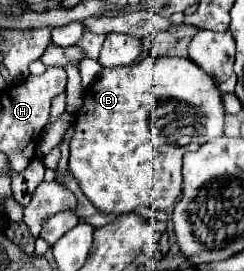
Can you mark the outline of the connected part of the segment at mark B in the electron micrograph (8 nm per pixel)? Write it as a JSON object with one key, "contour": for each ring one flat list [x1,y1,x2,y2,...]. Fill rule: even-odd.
{"contour":[[149,56,147,60,139,62,139,64,131,64,131,66,119,66,119,68,105,68,99,76,99,80,95,84,91,84,85,92,85,102,79,108,79,112,75,114,75,134,71,138,71,156,69,156,69,170,71,174,77,178,81,192,85,194,85,198,99,210,105,214,123,214,123,212,131,212,135,208,155,208,155,210,167,210,171,208,177,198,181,196,181,160,185,152,191,150,199,150,205,142,223,136,223,102,221,102,221,92,217,90,217,84,213,82,213,78,209,78,209,74,205,74,191,58,179,58,179,56,159,56,153,58]]}

